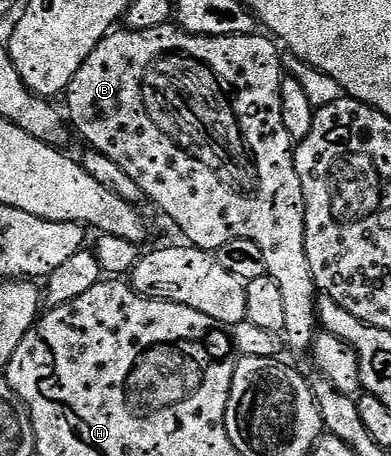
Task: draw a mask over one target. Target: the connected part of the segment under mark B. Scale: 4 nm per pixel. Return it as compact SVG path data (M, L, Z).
M175 24L150 28L149 30L117 29L90 52L86 64L78 68L74 80L68 86L67 117L80 134L89 142L95 153L106 156L138 184L145 199L153 202L160 210L165 210L176 221L176 226L185 234L187 241L200 250L215 252L222 244L230 244L230 240L254 240L266 252L268 257L268 277L280 285L282 296L286 300L286 324L282 331L287 345L296 350L311 351L318 333L318 291L316 281L310 272L310 260L306 260L304 251L304 197L302 196L302 180L298 180L294 143L290 132L286 132L286 124L282 124L282 83L281 47L271 37L263 33L235 34L234 36L194 36L181 30Z

